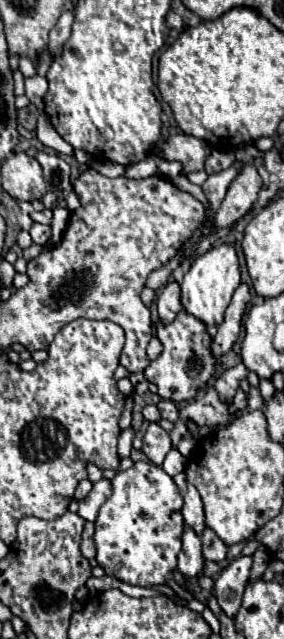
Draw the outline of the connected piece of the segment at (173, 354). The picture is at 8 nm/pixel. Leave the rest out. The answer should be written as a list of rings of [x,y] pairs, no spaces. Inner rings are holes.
[[[182,310],[172,324],[168,326],[156,324],[156,336],[160,338],[164,350],[144,370],[146,380],[158,386],[158,396],[164,400],[172,400],[172,402],[192,400],[198,388],[204,386],[214,376],[214,368],[216,368],[216,360],[210,354],[210,336],[206,332],[206,326],[202,326],[202,322],[190,318],[190,314]]]

